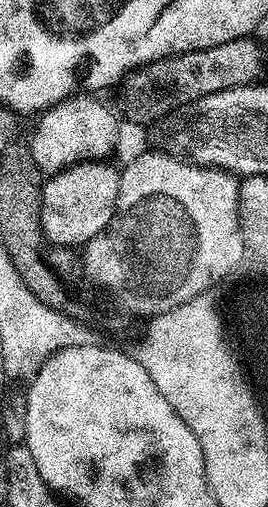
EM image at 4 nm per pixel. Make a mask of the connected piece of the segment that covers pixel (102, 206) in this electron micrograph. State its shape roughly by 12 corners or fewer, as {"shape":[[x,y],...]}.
{"shape":[[76,162],[44,179],[46,239],[69,248],[112,219],[121,170]]}

